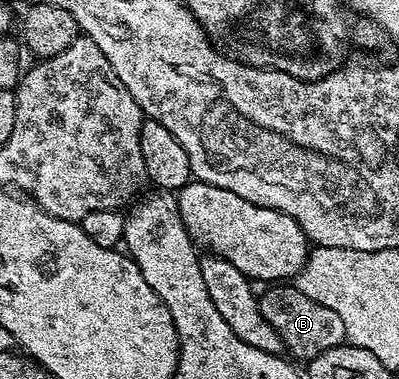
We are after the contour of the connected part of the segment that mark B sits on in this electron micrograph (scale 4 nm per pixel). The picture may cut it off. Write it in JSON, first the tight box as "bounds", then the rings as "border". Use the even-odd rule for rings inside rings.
{"bounds":[258,284,347,360],"border":[[[271,284],[264,290],[267,291],[258,295],[261,316],[269,320],[273,332],[277,332],[277,336],[283,341],[284,351],[292,359],[310,360],[321,352],[329,352],[329,348],[337,348],[347,342],[345,325],[341,317],[337,316],[332,308],[327,308],[305,296],[294,284]]]}

